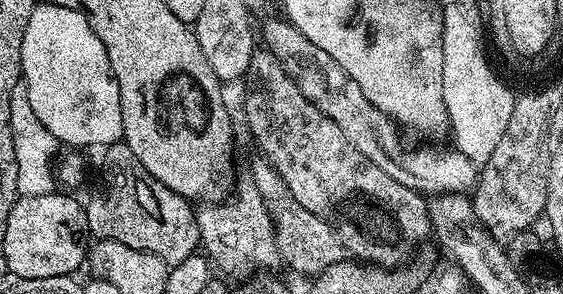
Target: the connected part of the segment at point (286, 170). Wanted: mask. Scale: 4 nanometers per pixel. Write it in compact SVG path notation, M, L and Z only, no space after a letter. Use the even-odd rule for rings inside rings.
M258 47L251 54L251 62L243 77L245 84L245 124L257 143L262 157L277 173L279 178L295 194L295 202L303 206L303 210L311 210L319 218L323 218L335 230L339 242L343 242L346 253L361 262L376 264L386 270L392 269L404 256L409 256L428 236L431 236L429 223L429 206L422 193L411 190L395 178L387 178L379 166L375 166L343 135L343 130L327 118L307 98L303 98L303 90L295 86L295 82L279 66L279 58L271 54L268 48Z

